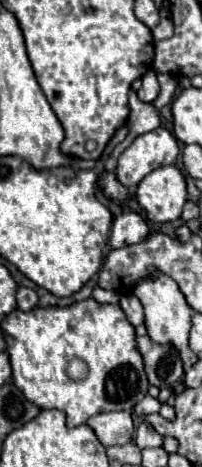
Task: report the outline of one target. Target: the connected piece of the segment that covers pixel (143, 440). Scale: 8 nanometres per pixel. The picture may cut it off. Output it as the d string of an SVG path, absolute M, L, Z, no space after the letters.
M141 417L137 423L137 431L135 431L135 445L139 449L145 447L161 447L163 445L163 437Z

